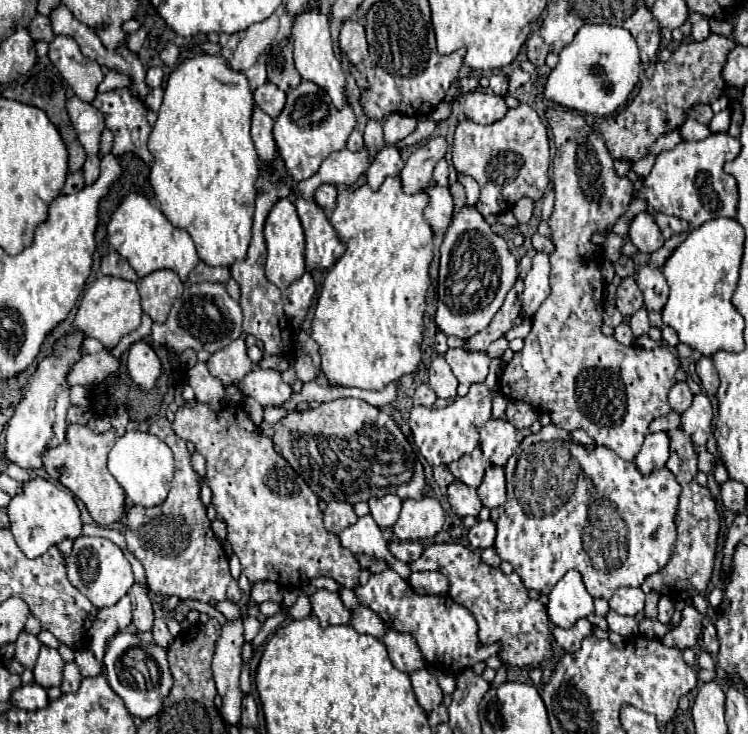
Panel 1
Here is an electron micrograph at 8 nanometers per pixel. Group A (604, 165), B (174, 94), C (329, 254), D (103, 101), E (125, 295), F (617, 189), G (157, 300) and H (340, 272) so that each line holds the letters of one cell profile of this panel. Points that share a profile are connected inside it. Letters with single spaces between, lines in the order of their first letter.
A F
B
C
D
E
G
H

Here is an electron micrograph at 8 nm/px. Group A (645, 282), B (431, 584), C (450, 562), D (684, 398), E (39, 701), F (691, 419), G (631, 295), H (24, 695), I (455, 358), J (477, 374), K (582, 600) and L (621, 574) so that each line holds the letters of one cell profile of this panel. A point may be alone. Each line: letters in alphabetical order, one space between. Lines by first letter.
A
B
C
D
E H
F
G
I J
K
L

